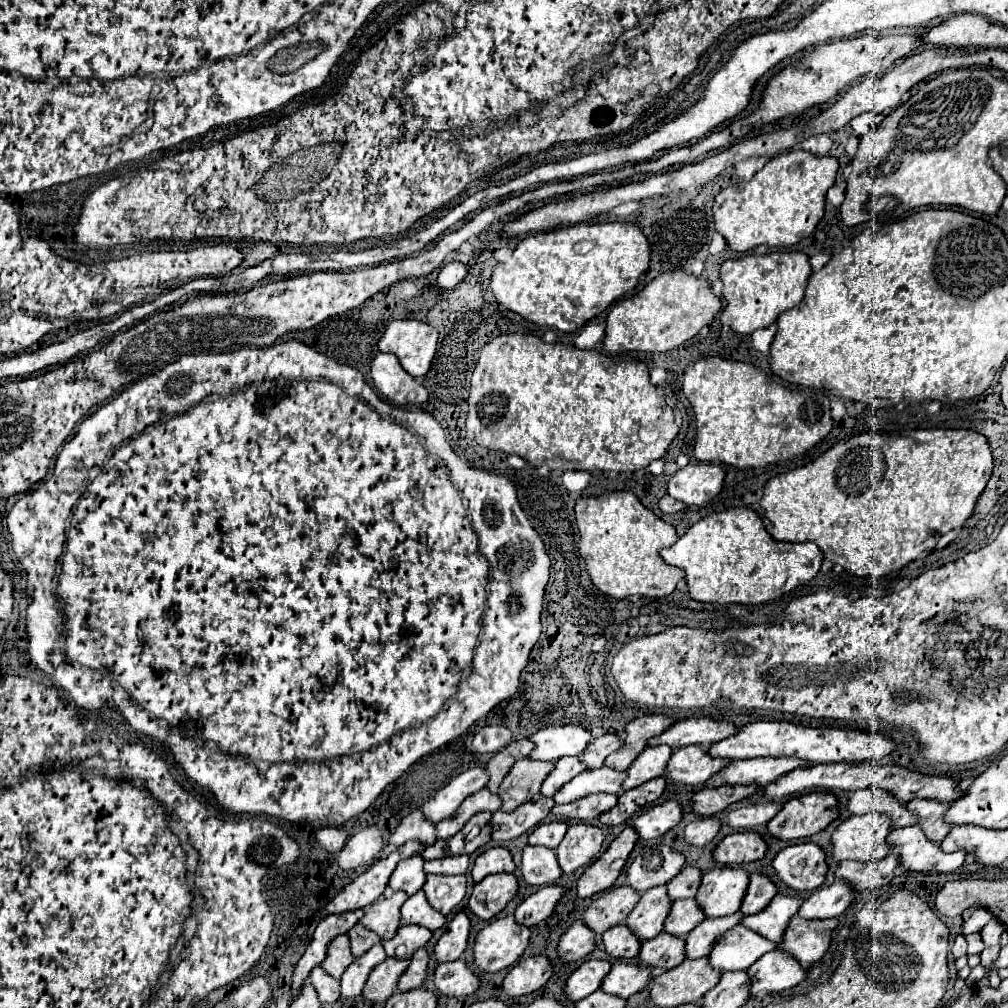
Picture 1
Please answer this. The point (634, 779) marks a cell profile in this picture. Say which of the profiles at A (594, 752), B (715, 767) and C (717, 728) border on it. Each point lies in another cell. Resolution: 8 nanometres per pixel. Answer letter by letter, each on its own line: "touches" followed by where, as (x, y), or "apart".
A: apart
B: touches (667, 763)
C: touches (662, 744)

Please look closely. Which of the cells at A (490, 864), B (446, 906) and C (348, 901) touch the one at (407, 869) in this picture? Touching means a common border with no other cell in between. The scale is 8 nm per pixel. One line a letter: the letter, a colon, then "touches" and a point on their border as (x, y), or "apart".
A: apart
B: touches (426, 881)
C: touches (398, 863)

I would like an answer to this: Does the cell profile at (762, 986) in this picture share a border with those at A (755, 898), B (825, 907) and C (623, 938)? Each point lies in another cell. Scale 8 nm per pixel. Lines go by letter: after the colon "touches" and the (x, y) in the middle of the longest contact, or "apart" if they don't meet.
A: apart
B: apart
C: apart

